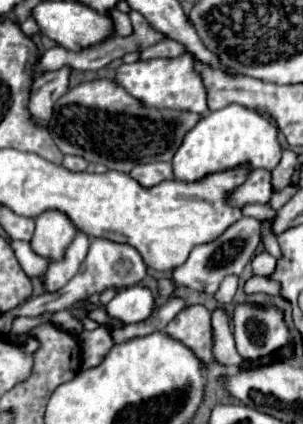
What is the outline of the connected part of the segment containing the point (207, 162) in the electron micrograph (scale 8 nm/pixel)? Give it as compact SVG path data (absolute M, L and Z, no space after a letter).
M228 105L220 111L212 111L204 115L198 125L188 131L180 149L176 151L172 165L178 181L192 183L200 181L212 173L236 169L240 165L250 165L250 169L268 169L274 167L282 159L282 147L278 141L278 129L256 111L250 111L242 105Z

